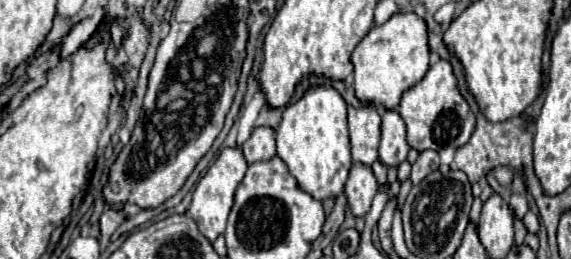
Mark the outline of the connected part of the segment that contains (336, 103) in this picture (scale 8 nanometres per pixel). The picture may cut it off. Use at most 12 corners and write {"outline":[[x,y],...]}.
{"outline":[[308,86],[284,108],[278,156],[336,198],[352,166],[344,98]]}

